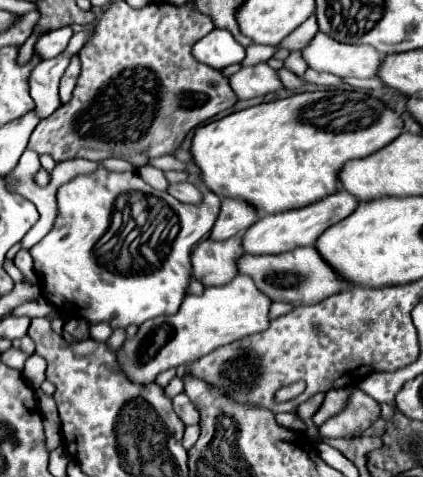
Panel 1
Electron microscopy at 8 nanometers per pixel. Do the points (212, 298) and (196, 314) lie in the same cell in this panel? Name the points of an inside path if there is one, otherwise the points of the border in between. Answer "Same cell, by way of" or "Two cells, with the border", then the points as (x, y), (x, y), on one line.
Same cell, by way of (208, 310)

